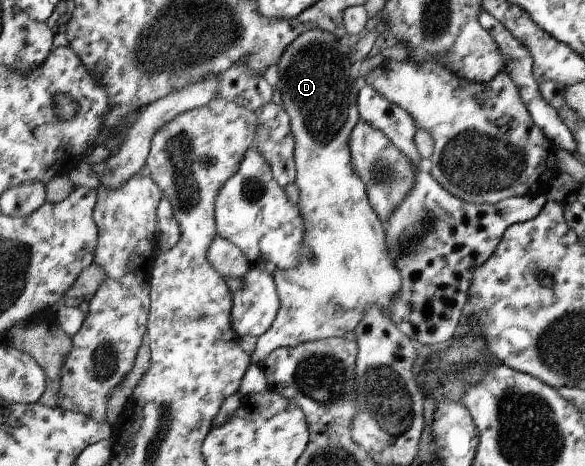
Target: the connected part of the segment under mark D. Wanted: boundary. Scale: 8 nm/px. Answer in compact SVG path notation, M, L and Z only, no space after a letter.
M308 30L297 38L286 51L284 58L277 66L281 80L275 88L283 95L283 107L291 116L292 130L296 138L296 181L299 188L301 218L307 227L307 236L301 250L300 264L291 270L277 271L272 275L275 281L280 307L271 328L258 336L256 350L251 355L252 364L259 365L267 360L277 349L301 346L305 342L315 342L326 338L343 337L354 330L365 314L373 306L379 306L391 319L393 298L401 292L404 278L397 270L388 247L388 234L383 232L383 224L377 218L376 209L367 202L365 183L353 170L351 155L352 130L359 122L357 112L357 88L343 64L349 60L351 46L349 35L335 38L324 30Z

